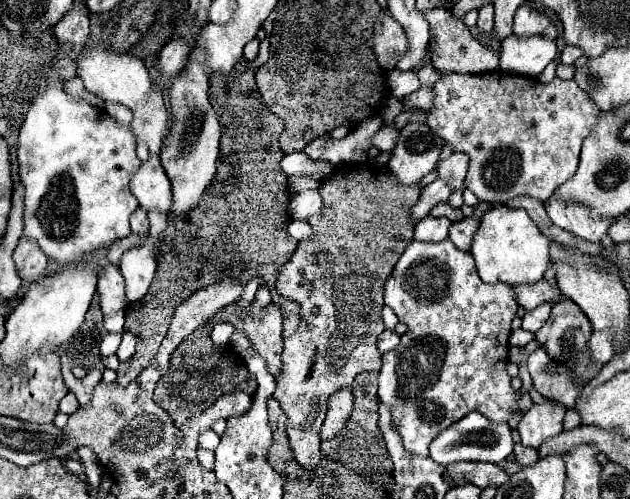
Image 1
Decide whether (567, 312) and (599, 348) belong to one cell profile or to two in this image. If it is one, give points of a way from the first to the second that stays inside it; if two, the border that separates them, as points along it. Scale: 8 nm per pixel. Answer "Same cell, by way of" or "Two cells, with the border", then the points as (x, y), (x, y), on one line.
Two cells, with the border (593, 332), (592, 335), (590, 335), (588, 341), (588, 349), (593, 364), (597, 368), (601, 368)

